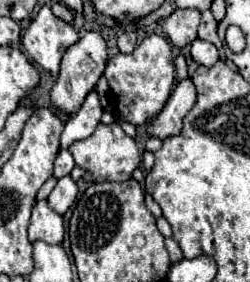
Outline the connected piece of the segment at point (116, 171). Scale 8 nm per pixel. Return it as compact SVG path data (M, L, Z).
M116 121L110 125L100 123L90 137L72 143L68 151L72 153L74 163L84 171L84 179L92 183L128 181L132 179L132 171L140 165L140 151L138 151L136 141L128 137Z

